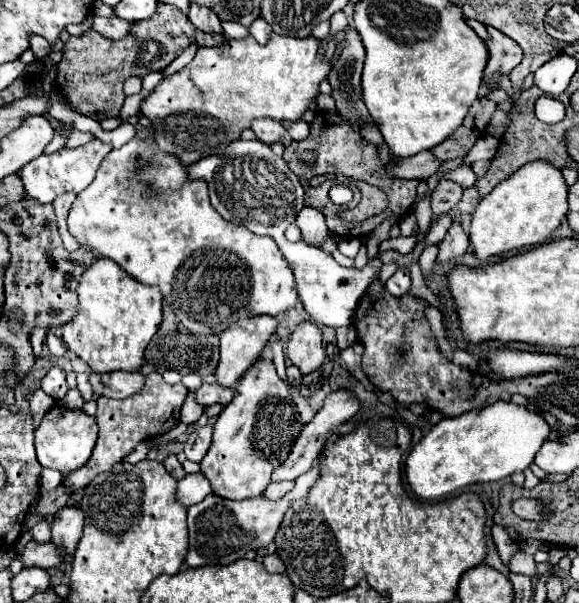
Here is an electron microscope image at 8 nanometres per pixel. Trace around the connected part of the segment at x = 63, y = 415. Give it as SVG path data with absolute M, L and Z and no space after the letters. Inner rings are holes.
M52 407L42 423L36 427L36 455L42 467L50 467L50 469L58 469L62 475L82 467L90 455L92 449L96 445L96 437L98 437L98 425L96 419L86 415L80 409L64 409L64 407Z

